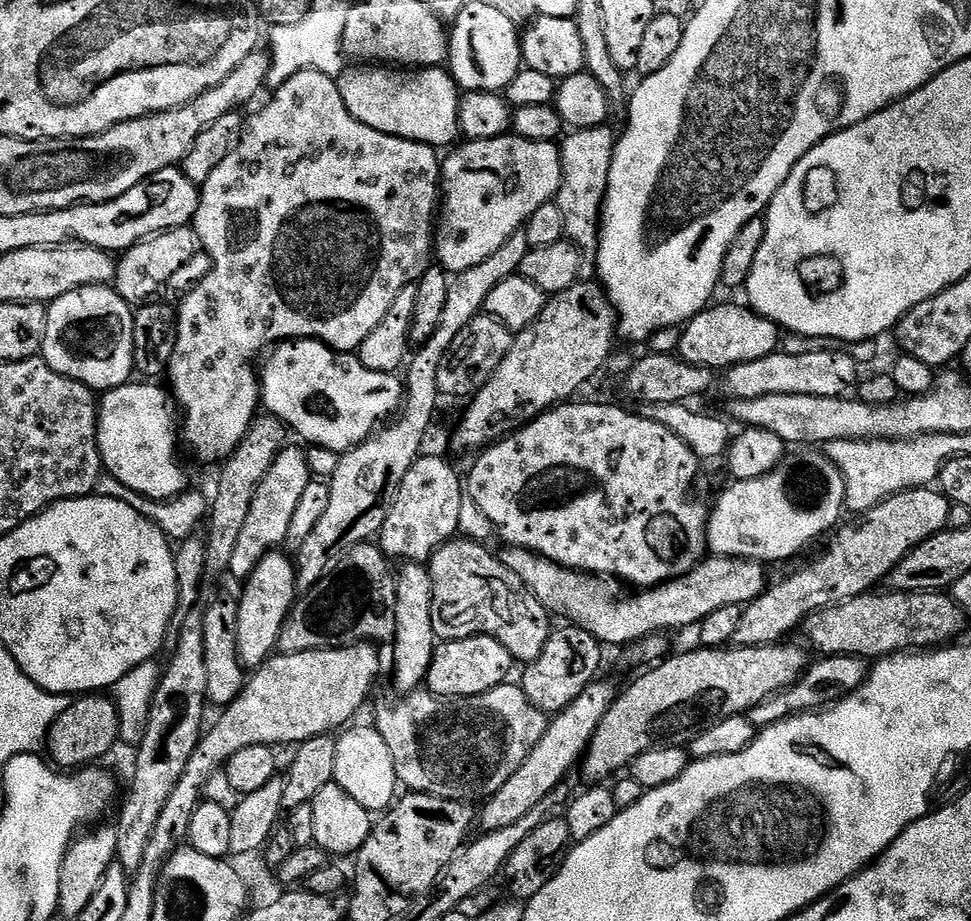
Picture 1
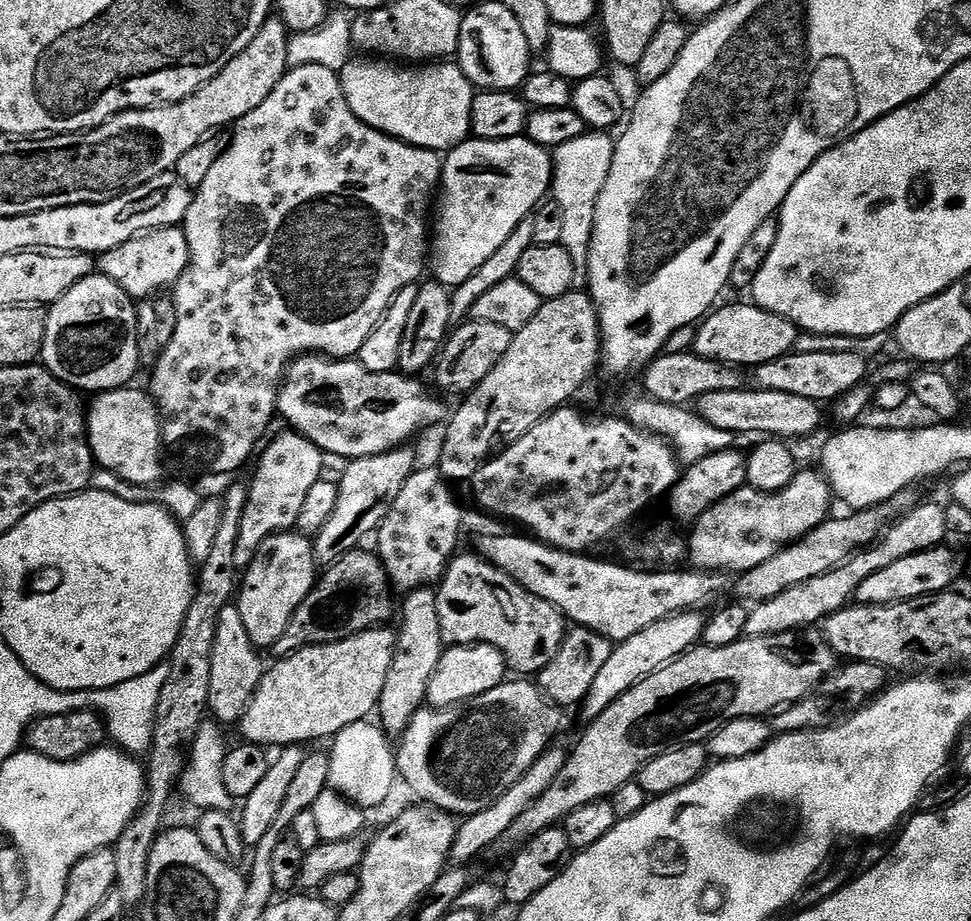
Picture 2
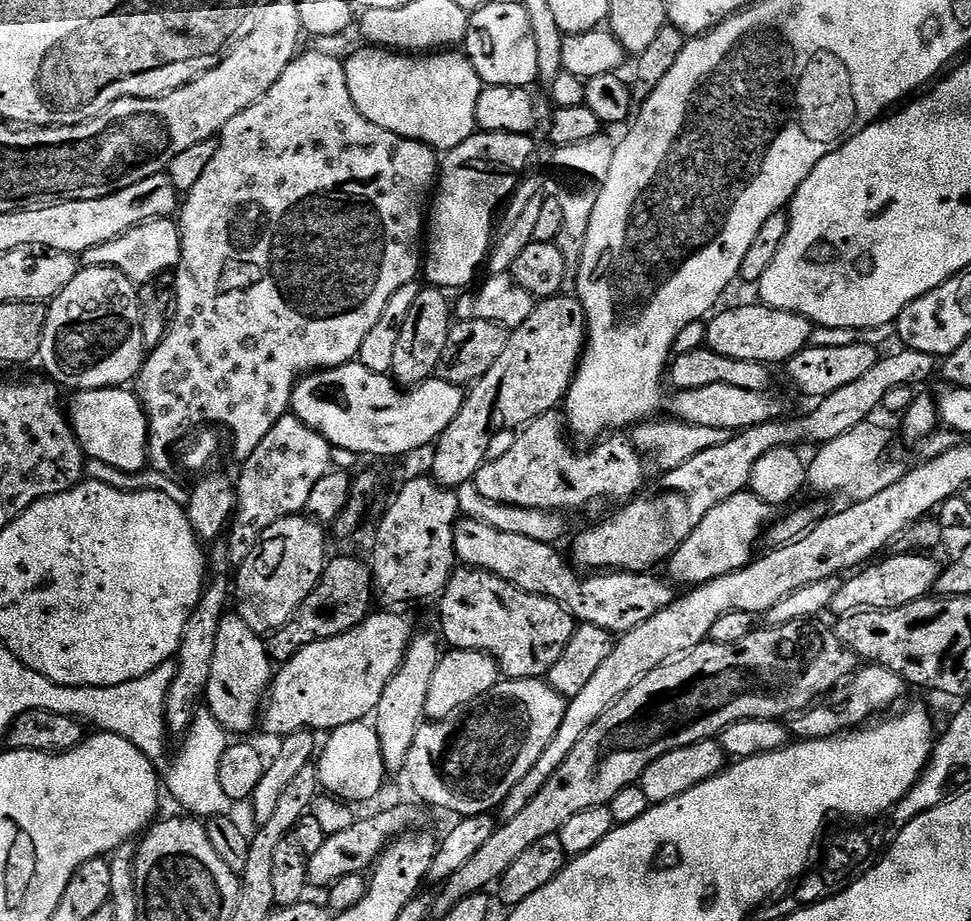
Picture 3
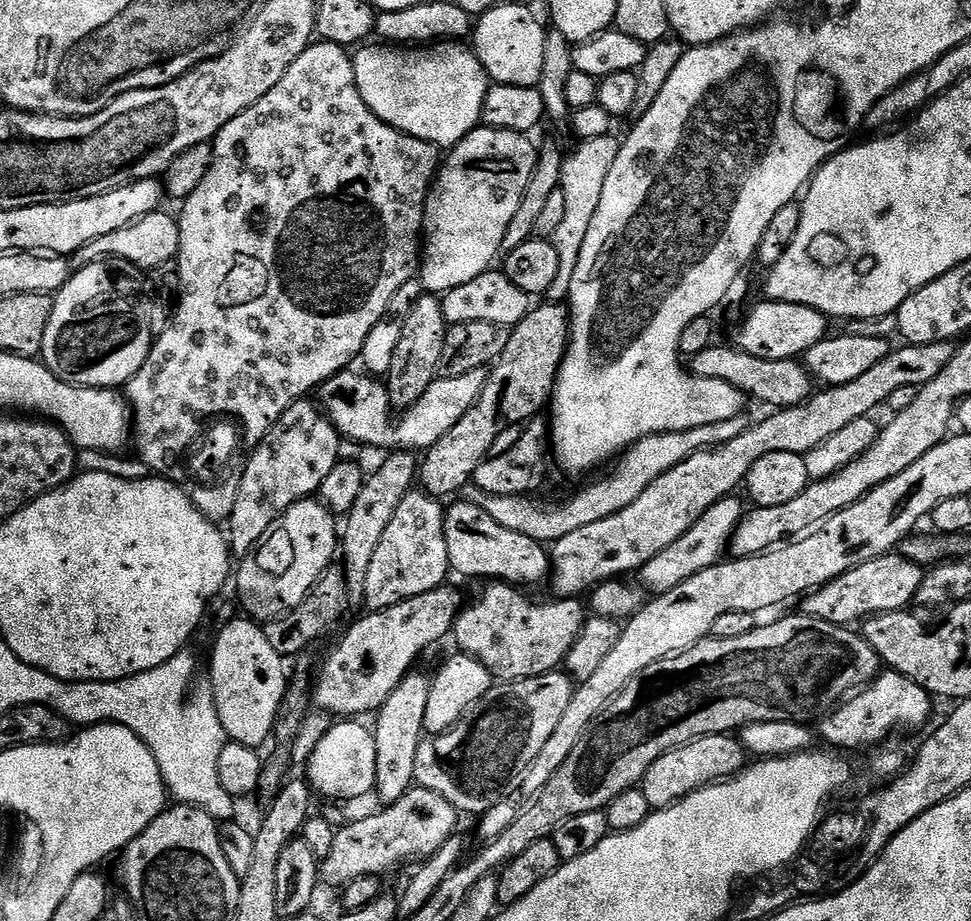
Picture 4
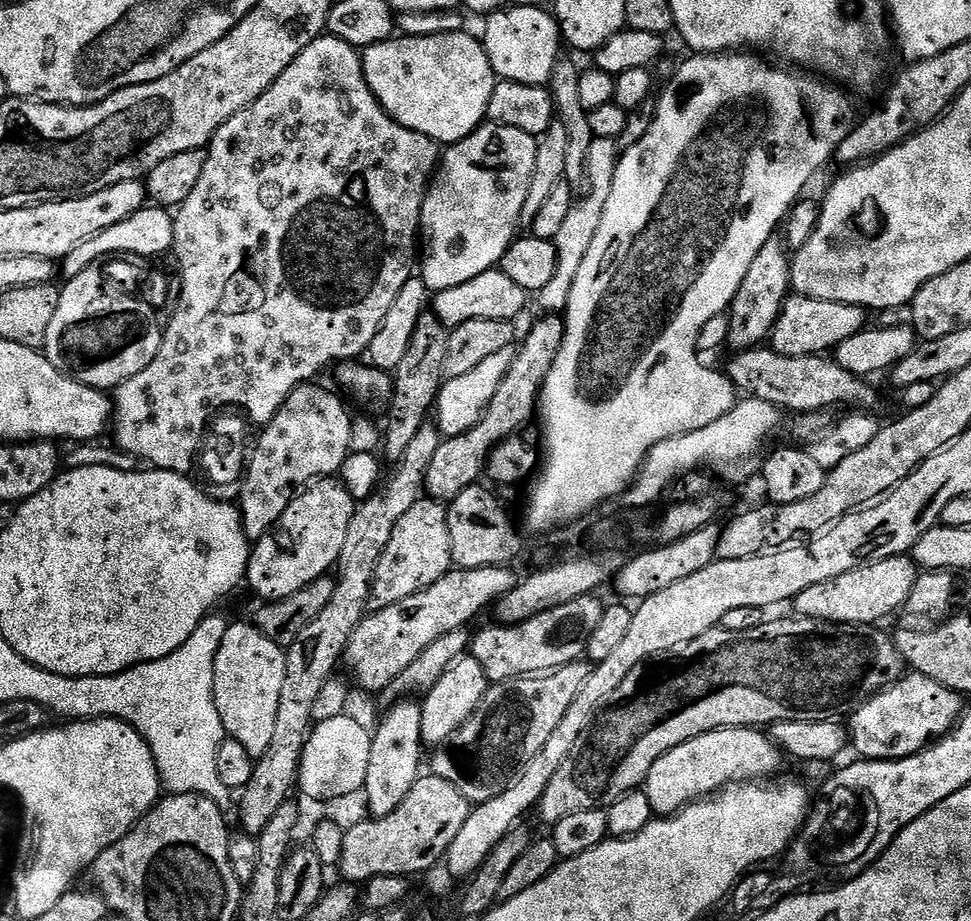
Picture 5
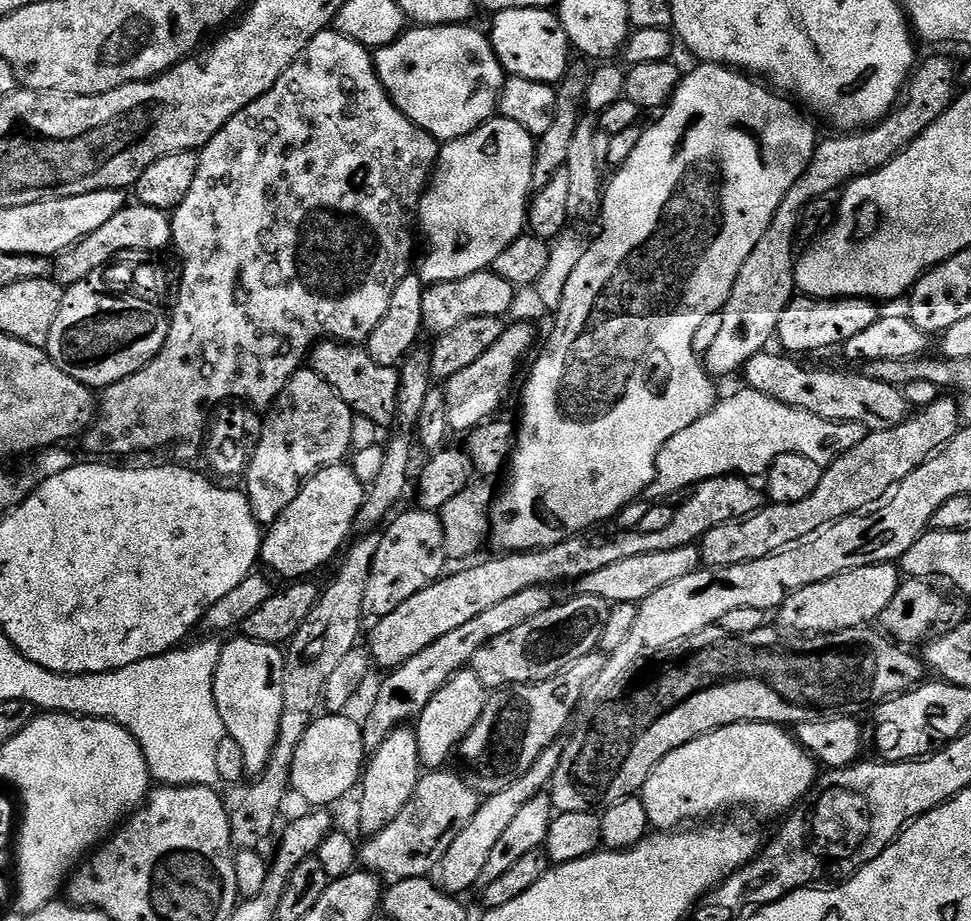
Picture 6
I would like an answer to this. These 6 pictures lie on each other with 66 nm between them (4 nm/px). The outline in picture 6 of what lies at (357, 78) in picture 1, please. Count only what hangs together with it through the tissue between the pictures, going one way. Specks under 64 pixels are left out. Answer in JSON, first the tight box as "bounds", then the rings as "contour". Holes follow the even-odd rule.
{"bounds":[375,24,506,142],"contour":[[[440,24],[437,28],[412,26],[390,46],[375,53],[376,76],[388,92],[388,97],[422,130],[429,132],[437,142],[457,140],[468,136],[493,119],[500,102],[500,91],[506,79],[504,68],[492,49],[492,41],[468,24]]]}

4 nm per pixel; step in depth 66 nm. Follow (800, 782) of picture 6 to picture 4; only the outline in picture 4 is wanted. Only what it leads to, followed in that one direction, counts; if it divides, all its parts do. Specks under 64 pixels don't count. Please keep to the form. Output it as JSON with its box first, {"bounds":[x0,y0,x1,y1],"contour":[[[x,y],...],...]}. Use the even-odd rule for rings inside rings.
{"bounds":[642,735,746,810],"contour":[[[735,735],[703,736],[686,746],[662,754],[662,758],[658,758],[658,762],[654,762],[650,770],[646,770],[642,781],[646,802],[650,802],[653,810],[668,808],[691,792],[735,776],[745,764],[746,753]]]}

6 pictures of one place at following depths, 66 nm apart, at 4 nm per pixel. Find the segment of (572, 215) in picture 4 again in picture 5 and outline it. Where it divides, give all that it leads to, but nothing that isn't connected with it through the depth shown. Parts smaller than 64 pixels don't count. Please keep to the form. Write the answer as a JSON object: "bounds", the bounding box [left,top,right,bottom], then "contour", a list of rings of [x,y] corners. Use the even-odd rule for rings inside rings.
{"bounds":[536,138,620,314],"contour":[[[594,138],[587,152],[586,189],[588,194],[573,203],[572,208],[566,214],[565,223],[561,225],[558,234],[555,235],[553,244],[558,258],[558,266],[555,267],[554,276],[550,278],[547,286],[544,286],[536,294],[539,306],[546,314],[560,314],[568,306],[570,290],[573,288],[574,278],[577,277],[578,267],[590,248],[594,234],[597,233],[597,226],[601,224],[602,210],[605,208],[606,198],[610,194],[610,186],[616,173],[617,162],[620,157],[620,149],[615,140]]]}

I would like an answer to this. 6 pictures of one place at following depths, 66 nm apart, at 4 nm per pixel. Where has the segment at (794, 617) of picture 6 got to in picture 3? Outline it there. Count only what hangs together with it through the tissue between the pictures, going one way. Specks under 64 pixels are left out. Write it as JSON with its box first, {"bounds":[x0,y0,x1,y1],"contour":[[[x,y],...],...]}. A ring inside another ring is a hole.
{"bounds":[831,550,942,617],"contour":[[[904,550],[901,556],[885,555],[885,560],[877,559],[859,571],[847,581],[841,583],[834,594],[831,611],[837,617],[851,616],[853,612],[862,612],[870,608],[897,608],[906,606],[915,600],[922,600],[935,589],[942,571],[942,564],[935,560],[935,555],[921,554],[916,550]]]}

